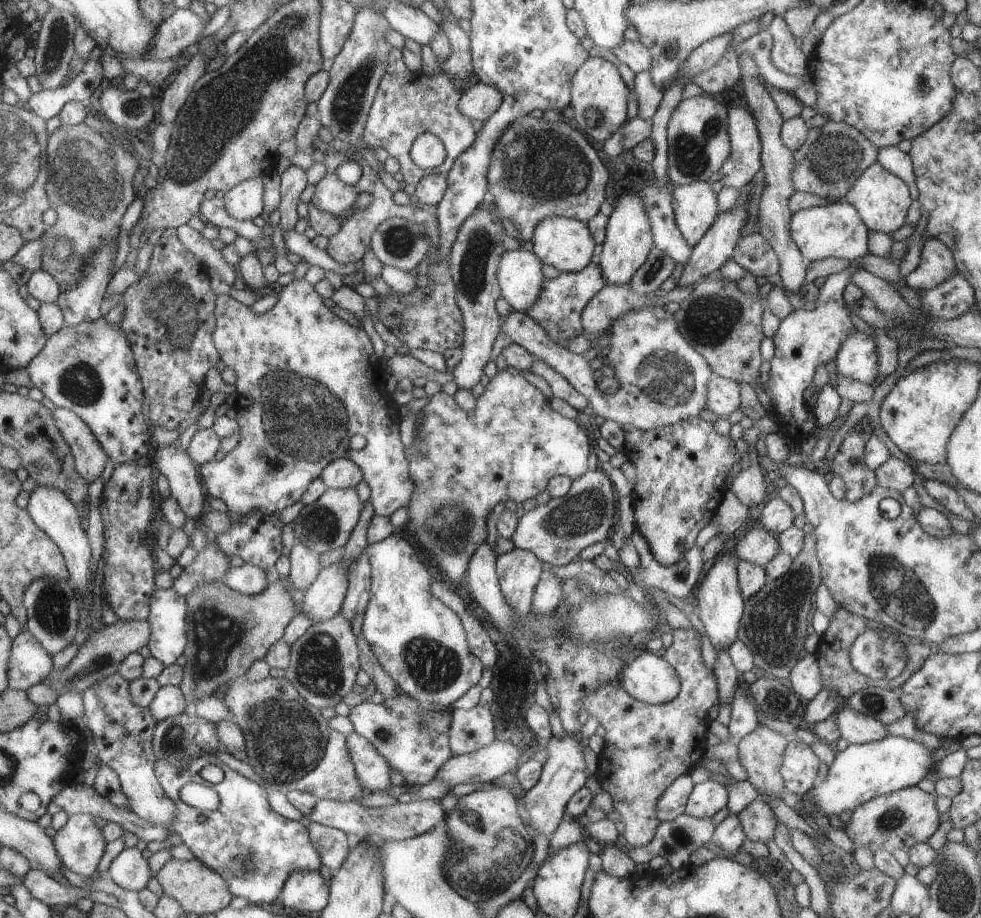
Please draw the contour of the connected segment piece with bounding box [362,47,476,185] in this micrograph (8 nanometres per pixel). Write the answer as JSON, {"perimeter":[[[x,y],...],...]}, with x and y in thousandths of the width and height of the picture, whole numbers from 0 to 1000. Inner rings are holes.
{"perimeter":[[[397,52],[392,81],[388,83],[380,111],[375,120],[369,151],[376,162],[384,162],[389,170],[403,172],[407,178],[407,187],[414,200],[425,197],[436,190],[457,187],[464,172],[480,159],[484,153],[484,139],[481,131],[470,126],[466,120],[466,109],[470,107],[473,96],[462,94],[454,78],[437,83],[428,76],[419,78],[409,64],[409,56]],[[439,145],[450,153],[454,162],[454,174],[439,185],[430,184],[421,179],[417,164],[421,153],[428,146]]]}

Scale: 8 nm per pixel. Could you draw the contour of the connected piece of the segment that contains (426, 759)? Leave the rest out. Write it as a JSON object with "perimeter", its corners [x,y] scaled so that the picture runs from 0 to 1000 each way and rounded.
{"perimeter":[[[405,758],[392,761],[388,767],[370,764],[358,770],[354,782],[360,790],[362,798],[378,808],[398,837],[405,839],[417,854],[433,854],[443,846],[448,834],[460,826],[458,815],[458,784],[460,772],[453,769],[452,773],[437,776],[421,760]]]}

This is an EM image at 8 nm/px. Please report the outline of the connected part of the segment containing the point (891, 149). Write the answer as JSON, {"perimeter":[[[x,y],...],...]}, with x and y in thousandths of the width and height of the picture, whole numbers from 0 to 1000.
{"perimeter":[[[914,158],[898,160],[894,163],[894,166],[894,176],[896,176],[900,183],[905,184],[912,192],[915,192],[918,196],[920,196],[920,198],[923,198],[923,203],[927,206],[927,214],[929,214],[929,218],[935,218],[936,207],[933,203],[930,176],[926,167],[916,163]]]}

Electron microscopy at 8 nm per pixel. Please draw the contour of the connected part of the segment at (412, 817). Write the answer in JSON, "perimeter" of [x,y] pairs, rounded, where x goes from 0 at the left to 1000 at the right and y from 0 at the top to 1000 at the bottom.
{"perimeter":[[[324,870],[323,876],[317,880],[315,891],[323,898],[348,904],[359,915],[372,911],[390,915],[415,915],[443,902],[445,895],[454,893],[454,886],[450,882],[445,870],[421,870],[416,875],[399,876],[394,880],[371,879],[363,874]]]}

